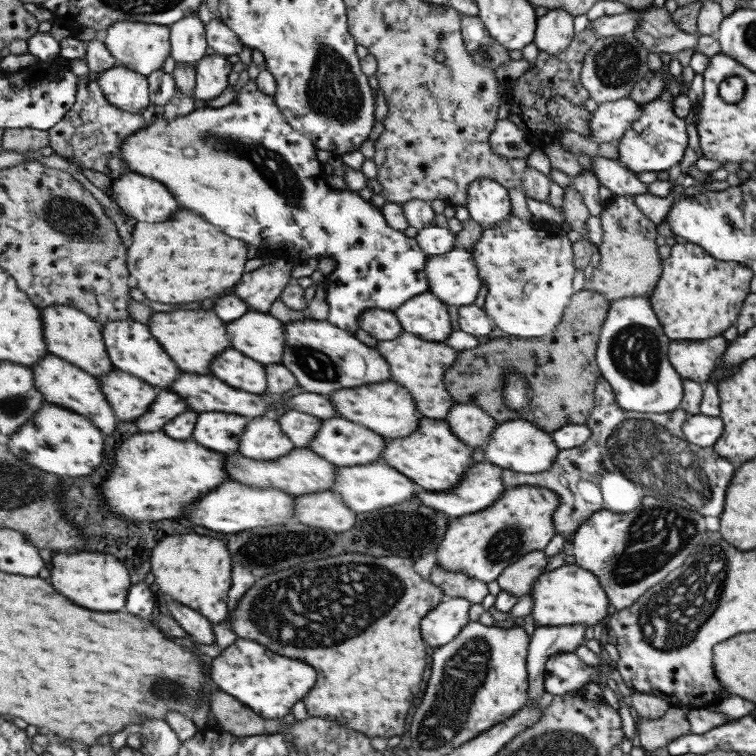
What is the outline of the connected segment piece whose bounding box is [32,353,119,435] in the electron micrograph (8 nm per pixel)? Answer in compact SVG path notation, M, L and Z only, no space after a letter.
M51 353L45 355L32 369L36 377L37 389L43 393L43 397L48 403L73 410L77 414L89 418L105 435L113 434L115 430L118 431L119 419L117 419L113 407L109 405L107 397L101 391L100 381L96 376Z

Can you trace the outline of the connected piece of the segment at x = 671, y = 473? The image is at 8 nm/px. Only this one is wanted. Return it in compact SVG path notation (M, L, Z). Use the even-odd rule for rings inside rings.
M603 377L596 380L595 407L584 426L591 431L591 436L574 448L561 450L553 468L545 472L525 474L513 470L504 470L504 485L507 489L516 489L521 485L545 487L557 491L560 496L560 508L554 514L555 533L568 537L572 544L577 528L588 519L592 512L606 510L614 513L626 513L637 508L644 496L668 496L675 505L691 509L701 516L719 516L724 505L724 494L733 468L729 461L717 457L713 448L698 447L686 442L682 436L681 424L687 415L682 409L663 414L647 414L625 411L617 405L611 385Z

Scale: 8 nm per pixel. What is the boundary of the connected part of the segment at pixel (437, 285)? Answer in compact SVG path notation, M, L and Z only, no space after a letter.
M467 249L428 255L427 273L429 291L445 304L473 305L483 288L477 261Z

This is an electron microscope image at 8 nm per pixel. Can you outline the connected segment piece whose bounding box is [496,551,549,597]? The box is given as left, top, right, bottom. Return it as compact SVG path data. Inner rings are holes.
M533 551L508 566L496 581L503 591L523 597L530 594L534 582L544 573L549 559L544 551Z

